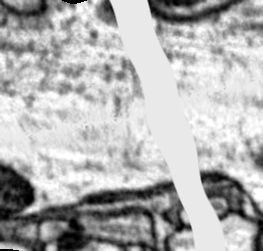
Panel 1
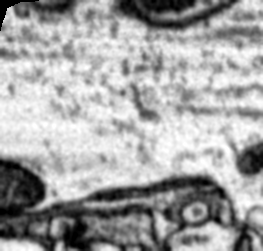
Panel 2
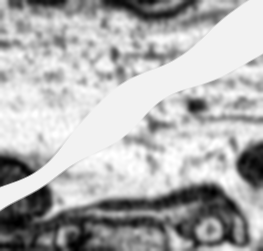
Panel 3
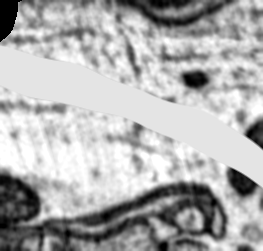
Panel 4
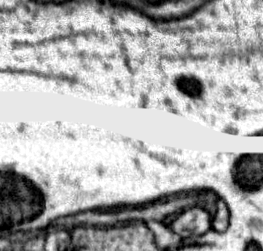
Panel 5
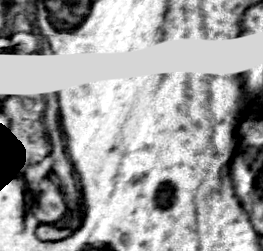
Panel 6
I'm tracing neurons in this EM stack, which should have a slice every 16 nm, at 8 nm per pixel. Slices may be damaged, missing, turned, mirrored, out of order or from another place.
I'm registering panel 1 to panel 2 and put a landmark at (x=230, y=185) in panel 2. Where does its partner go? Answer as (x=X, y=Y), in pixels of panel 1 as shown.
(x=246, y=180)

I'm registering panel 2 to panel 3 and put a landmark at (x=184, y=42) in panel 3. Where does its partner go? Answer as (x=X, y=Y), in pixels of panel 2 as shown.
(x=195, y=55)

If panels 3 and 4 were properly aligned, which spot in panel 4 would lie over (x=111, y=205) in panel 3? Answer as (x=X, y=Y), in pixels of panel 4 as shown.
(x=94, y=218)

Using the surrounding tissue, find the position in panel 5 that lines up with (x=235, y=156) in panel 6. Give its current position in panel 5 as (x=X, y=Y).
(x=146, y=14)

